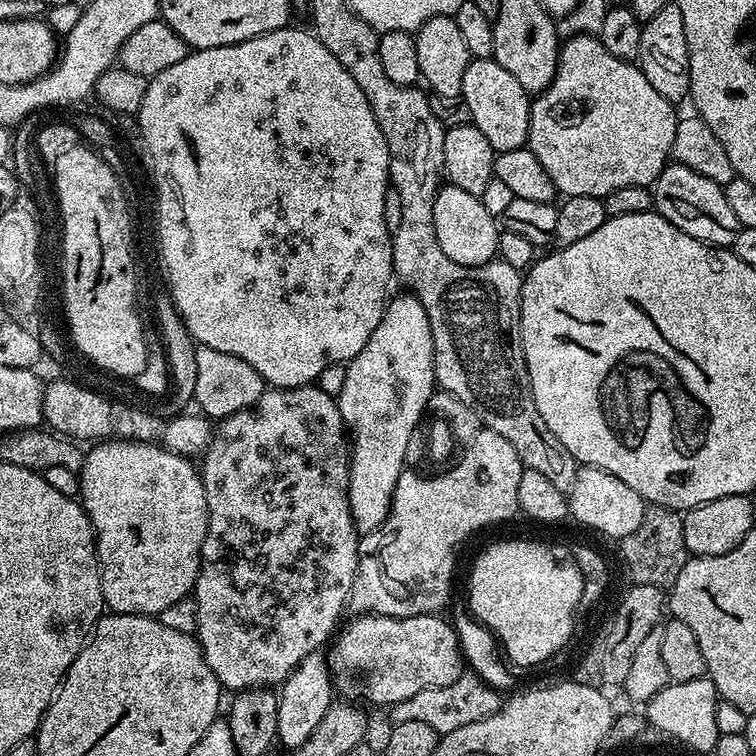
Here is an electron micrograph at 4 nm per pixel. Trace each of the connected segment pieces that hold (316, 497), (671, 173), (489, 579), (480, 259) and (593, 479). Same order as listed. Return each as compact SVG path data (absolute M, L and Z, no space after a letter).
M319 386L269 387L258 398L258 402L251 404L246 410L238 410L238 414L230 414L219 421L212 438L212 445L204 453L202 463L204 463L202 479L208 507L208 529L206 538L202 542L200 573L194 589L194 599L198 606L198 622L194 635L200 641L200 649L204 651L206 666L214 670L221 689L232 688L233 693L238 693L243 692L245 688L279 686L300 665L302 658L306 658L311 652L321 651L333 639L341 623L340 615L343 614L344 607L346 609L349 607L352 583L356 581L361 533L357 532L350 512L348 497L350 440L346 435L337 397L326 394Z
M677 162L665 164L651 190L655 211L678 226L678 230L690 234L690 238L698 238L702 243L713 246L730 246L734 238L738 238L741 226L730 202L726 202L721 184L696 173L690 166Z
M492 544L472 564L466 601L472 616L492 632L513 665L544 664L572 636L572 608L581 607L581 587L578 562L560 544Z
M445 183L436 193L434 234L438 238L438 246L442 246L450 262L458 262L458 266L482 266L497 259L500 233L497 217L492 216L486 206L482 206L480 197L466 194L466 190L450 183Z
M577 467L572 488L566 495L571 519L576 519L578 523L585 524L604 536L613 536L613 541L619 542L634 534L634 530L638 530L642 523L642 514L646 507L644 497L626 486L622 478L614 478L614 474L601 468Z

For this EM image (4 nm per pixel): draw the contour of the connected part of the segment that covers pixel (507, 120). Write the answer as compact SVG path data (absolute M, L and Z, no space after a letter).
M473 58L462 74L462 104L468 107L470 122L482 130L496 153L518 150L528 143L532 100L526 90L507 70L502 70L498 62L491 58Z

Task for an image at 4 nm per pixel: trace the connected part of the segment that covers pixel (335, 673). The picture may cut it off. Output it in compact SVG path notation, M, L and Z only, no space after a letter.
M360 614L348 625L339 629L338 635L331 641L328 669L332 672L332 686L340 692L345 701L355 702L360 706L368 704L401 704L406 698L414 698L414 694L422 694L422 690L450 686L458 682L458 678L466 671L466 661L460 649L459 638L453 625L443 620L443 615L431 616L378 616Z

